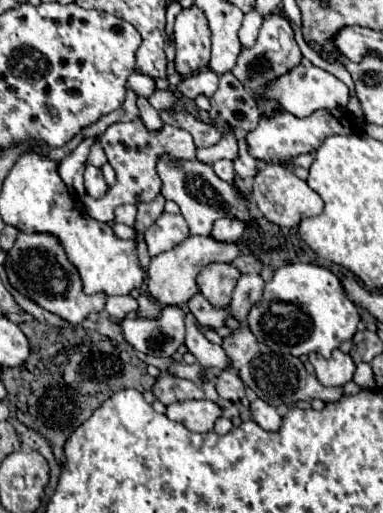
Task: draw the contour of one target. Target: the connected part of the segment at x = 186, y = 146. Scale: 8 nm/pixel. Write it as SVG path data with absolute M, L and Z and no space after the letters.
M141 119L129 121L129 123L113 123L99 137L99 143L107 155L109 165L117 173L117 183L115 183L115 187L111 187L107 191L105 197L101 197L101 201L93 201L91 197L83 199L83 211L101 223L113 221L113 209L117 205L121 205L121 203L137 205L141 201L149 203L161 193L163 185L161 185L161 179L155 171L155 165L163 153L167 153L173 161L195 157L195 145L193 145L193 139L189 137L189 133L185 133L183 129L171 127L171 125L165 125L159 131L149 131Z

